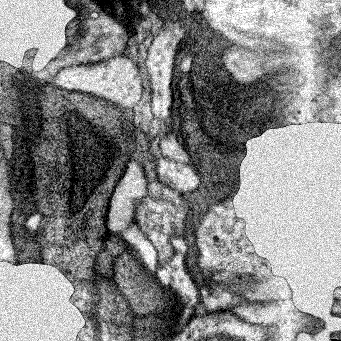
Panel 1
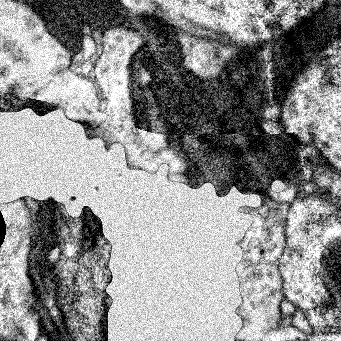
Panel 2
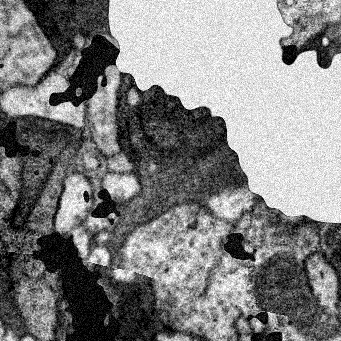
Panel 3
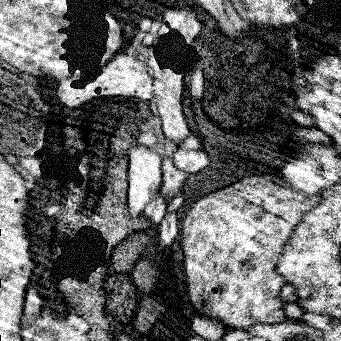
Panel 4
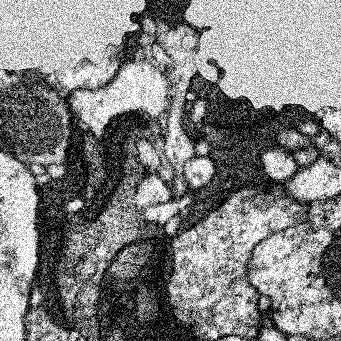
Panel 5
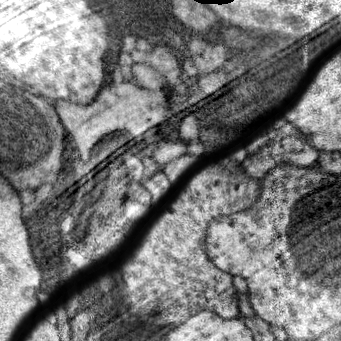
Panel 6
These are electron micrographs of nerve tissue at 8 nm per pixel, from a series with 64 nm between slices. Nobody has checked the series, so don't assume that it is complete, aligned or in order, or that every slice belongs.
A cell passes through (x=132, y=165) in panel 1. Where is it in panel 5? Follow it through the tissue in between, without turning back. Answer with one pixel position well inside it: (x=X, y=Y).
(x=153, y=189)

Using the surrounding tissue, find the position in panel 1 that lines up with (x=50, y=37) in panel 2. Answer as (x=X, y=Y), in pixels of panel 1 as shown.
(x=104, y=17)

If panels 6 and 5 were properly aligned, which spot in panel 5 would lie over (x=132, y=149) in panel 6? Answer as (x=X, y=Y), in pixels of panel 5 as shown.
(x=149, y=138)

